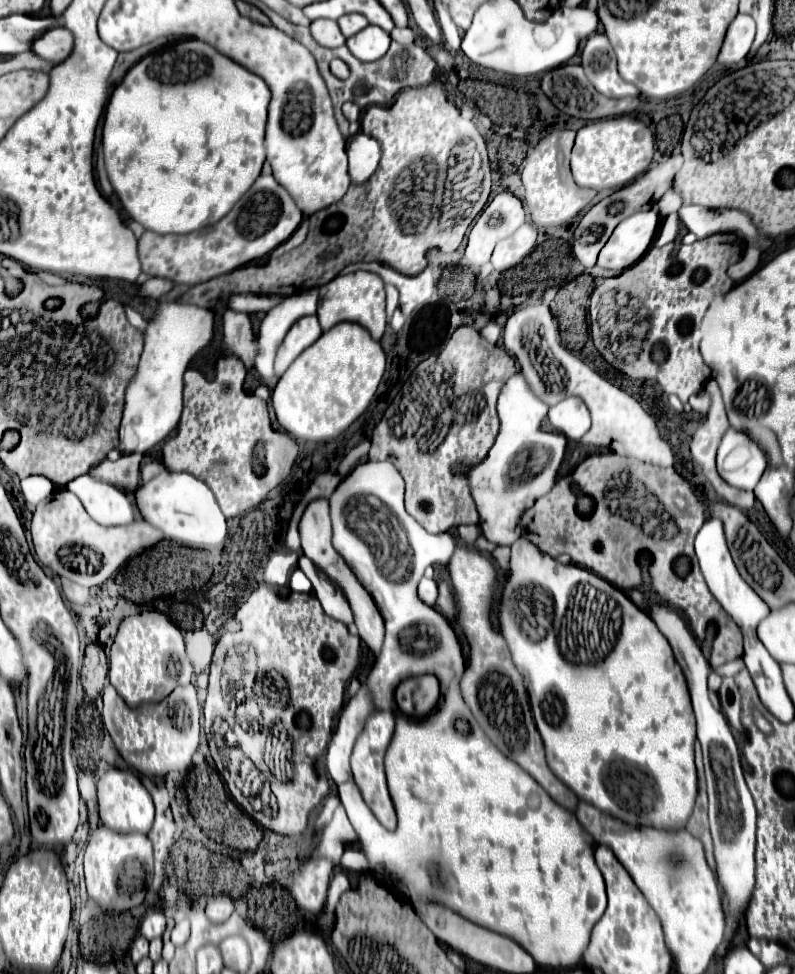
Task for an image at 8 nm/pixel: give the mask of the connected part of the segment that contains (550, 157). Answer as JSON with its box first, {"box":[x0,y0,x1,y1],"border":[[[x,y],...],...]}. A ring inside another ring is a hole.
{"box":[522,130,596,226],"border":[[[556,130],[544,136],[522,162],[522,184],[526,188],[526,204],[530,208],[532,222],[538,226],[562,226],[590,204],[596,196],[590,188],[580,188],[570,174],[570,150],[574,144],[572,130]]]}

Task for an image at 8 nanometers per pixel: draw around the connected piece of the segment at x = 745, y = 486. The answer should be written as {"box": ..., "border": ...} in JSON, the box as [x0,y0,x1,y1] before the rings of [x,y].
{"box":[716,428,768,490],"border":[[[728,428],[718,446],[716,464],[722,480],[740,490],[754,490],[768,460],[762,448],[746,432]]]}

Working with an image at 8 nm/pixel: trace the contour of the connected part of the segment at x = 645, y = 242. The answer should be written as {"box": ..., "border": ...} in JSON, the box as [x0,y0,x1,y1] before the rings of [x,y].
{"box":[598,208,660,270],"border":[[[654,208],[628,216],[624,222],[620,222],[620,226],[616,226],[610,240],[602,248],[598,256],[598,266],[624,270],[636,264],[652,244],[658,222],[660,216]]]}

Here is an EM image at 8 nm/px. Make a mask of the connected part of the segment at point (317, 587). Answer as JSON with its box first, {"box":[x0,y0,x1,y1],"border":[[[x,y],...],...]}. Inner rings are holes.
{"box":[300,556,352,622],"border":[[[300,556],[300,570],[308,576],[308,580],[312,582],[312,588],[316,592],[316,598],[320,600],[324,612],[334,618],[334,620],[342,620],[342,622],[352,622],[352,614],[350,614],[350,608],[348,608],[348,602],[342,594],[342,590],[332,584],[308,558]]]}

